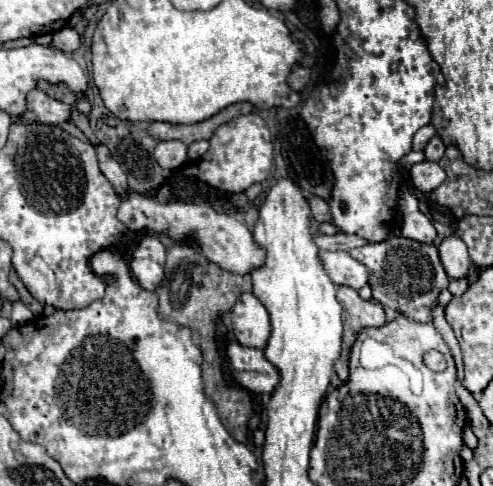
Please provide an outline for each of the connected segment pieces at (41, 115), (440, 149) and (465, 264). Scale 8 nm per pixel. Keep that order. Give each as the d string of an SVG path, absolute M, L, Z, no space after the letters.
M34 88L26 96L28 108L24 110L22 118L38 124L60 125L70 118L72 107L48 96L46 92Z
M432 136L432 140L428 140L428 144L424 148L424 154L430 162L438 162L444 156L444 150L446 150L444 142L438 136Z
M456 236L444 238L438 250L440 250L440 260L442 260L442 266L444 266L446 274L448 274L448 278L458 280L458 278L468 276L470 256L468 256L466 244L460 238L456 238Z

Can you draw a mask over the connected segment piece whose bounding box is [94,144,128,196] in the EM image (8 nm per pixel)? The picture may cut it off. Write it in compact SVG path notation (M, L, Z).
M96 144L96 154L98 154L98 164L100 164L100 170L102 174L112 182L116 194L124 194L126 188L128 188L128 182L126 182L126 176L120 168L120 164L110 156L110 150L104 146L104 144Z

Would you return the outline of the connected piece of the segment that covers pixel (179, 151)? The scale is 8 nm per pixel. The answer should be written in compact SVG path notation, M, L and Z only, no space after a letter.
M166 140L166 142L158 142L156 150L154 150L154 158L162 168L178 168L188 160L188 148L178 142L178 140Z

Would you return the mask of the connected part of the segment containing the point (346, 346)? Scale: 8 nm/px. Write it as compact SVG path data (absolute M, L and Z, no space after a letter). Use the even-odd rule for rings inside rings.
M340 286L338 288L338 302L342 304L342 312L344 312L344 338L342 338L342 352L336 364L336 374L342 382L348 380L348 358L350 358L350 348L358 336L358 330L368 328L368 326L384 326L386 324L386 316L384 316L384 308L380 302L376 300L362 300L358 296L356 290L348 288L348 286Z

